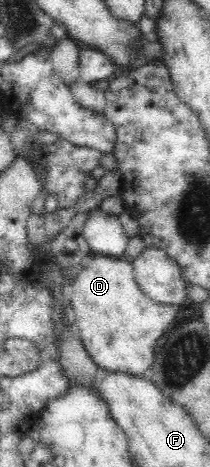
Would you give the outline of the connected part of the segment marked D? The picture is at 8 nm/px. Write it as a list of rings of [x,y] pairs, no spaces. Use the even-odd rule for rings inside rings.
[[[92,255],[90,263],[69,289],[78,335],[92,362],[105,372],[149,376],[155,350],[163,333],[173,322],[180,306],[167,306],[150,300],[137,285],[132,264],[124,258]]]

